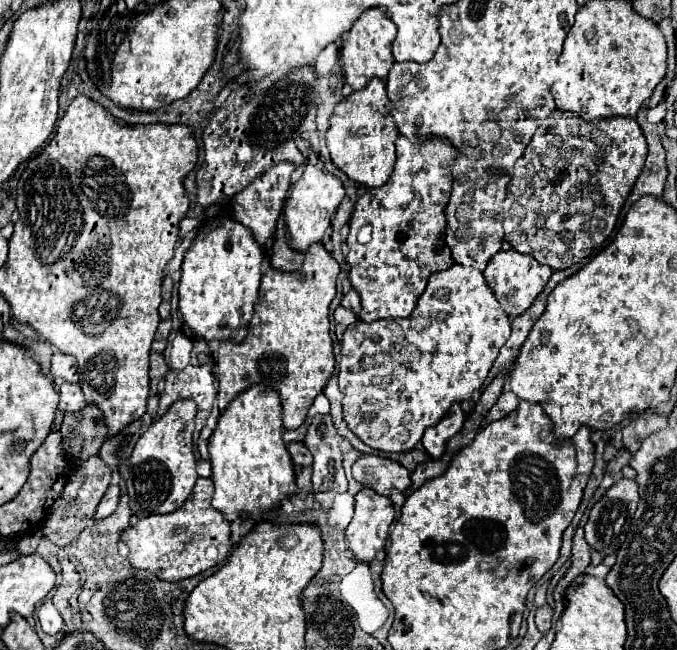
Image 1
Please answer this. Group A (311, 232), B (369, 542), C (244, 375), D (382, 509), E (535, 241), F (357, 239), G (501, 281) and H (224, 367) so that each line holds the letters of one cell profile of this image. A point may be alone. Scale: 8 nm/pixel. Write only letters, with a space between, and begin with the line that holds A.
A
B D
C H
E
F
G

